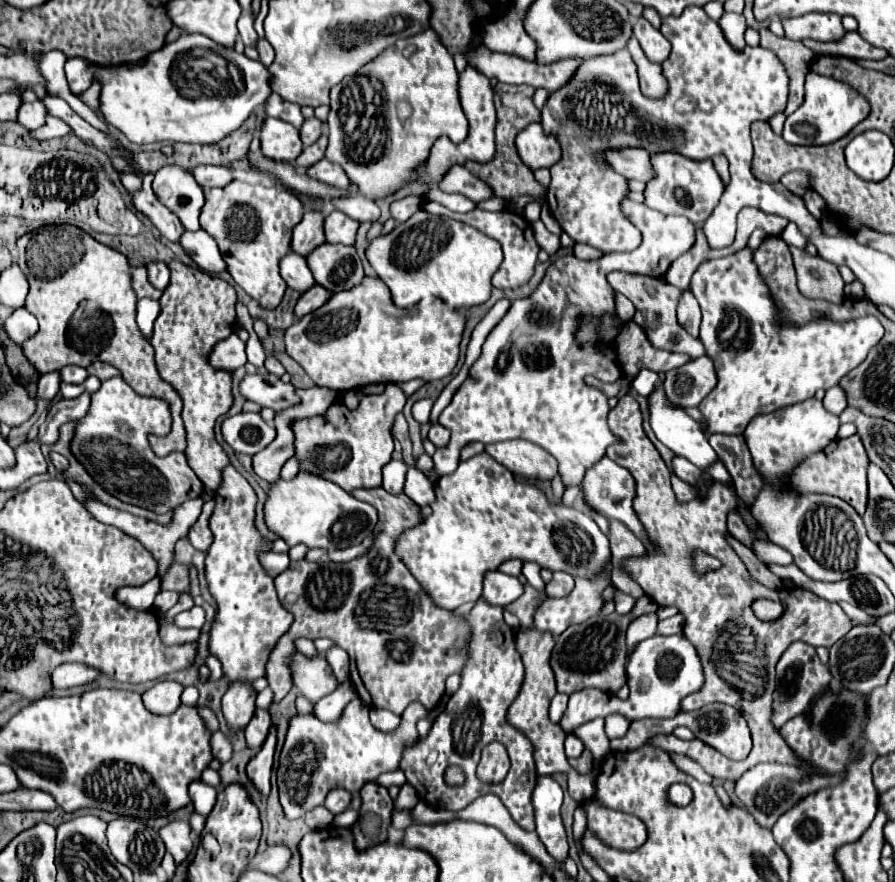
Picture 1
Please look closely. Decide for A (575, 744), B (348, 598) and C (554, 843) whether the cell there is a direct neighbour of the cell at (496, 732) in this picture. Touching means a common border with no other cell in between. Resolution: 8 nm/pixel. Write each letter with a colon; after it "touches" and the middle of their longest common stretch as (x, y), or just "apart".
A: apart
B: touches (469, 643)
C: touches (533, 804)

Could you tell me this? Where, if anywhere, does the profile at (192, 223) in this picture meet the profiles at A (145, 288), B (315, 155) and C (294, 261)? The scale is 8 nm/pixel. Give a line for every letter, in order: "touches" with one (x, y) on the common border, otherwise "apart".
A: apart
B: apart
C: apart

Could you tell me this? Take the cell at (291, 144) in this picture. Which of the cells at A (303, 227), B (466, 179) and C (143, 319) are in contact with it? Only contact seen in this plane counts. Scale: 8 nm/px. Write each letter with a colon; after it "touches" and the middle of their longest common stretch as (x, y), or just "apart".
A: apart
B: apart
C: apart

